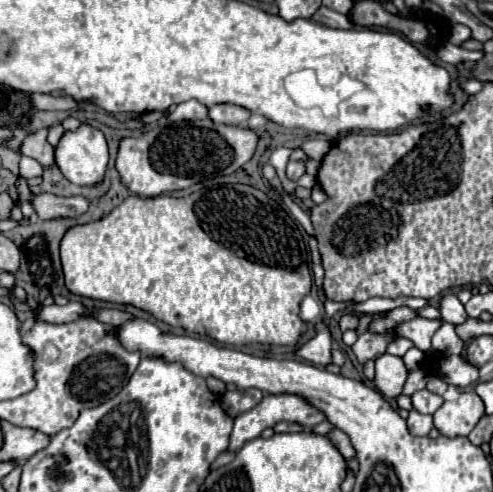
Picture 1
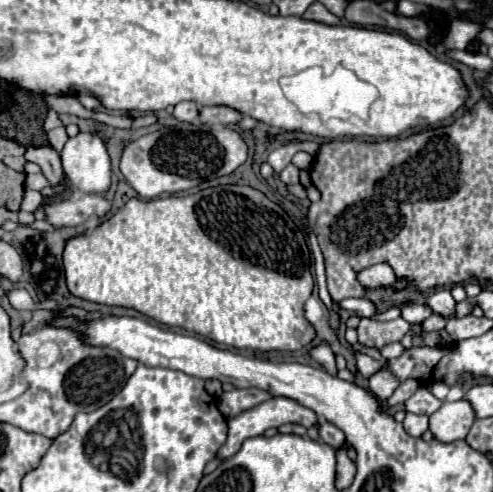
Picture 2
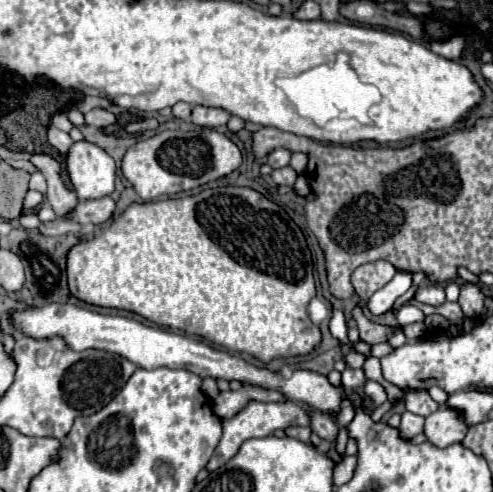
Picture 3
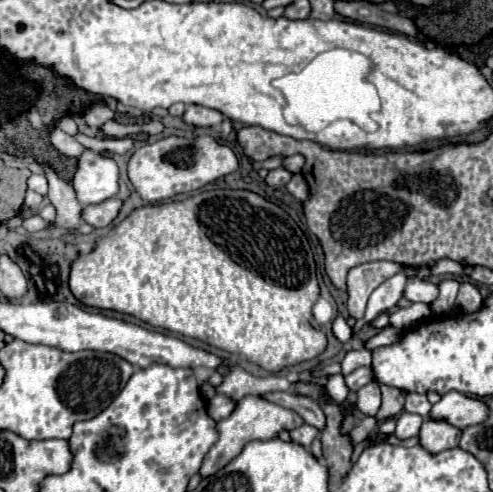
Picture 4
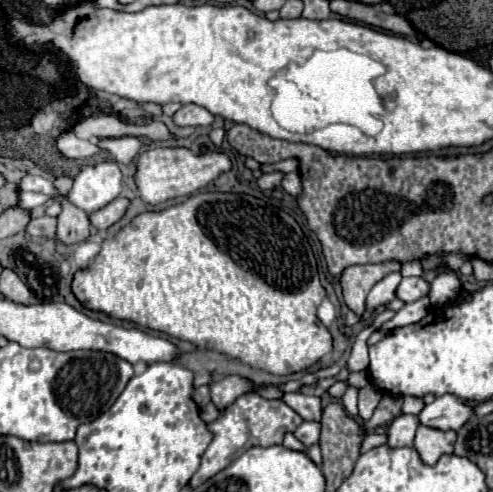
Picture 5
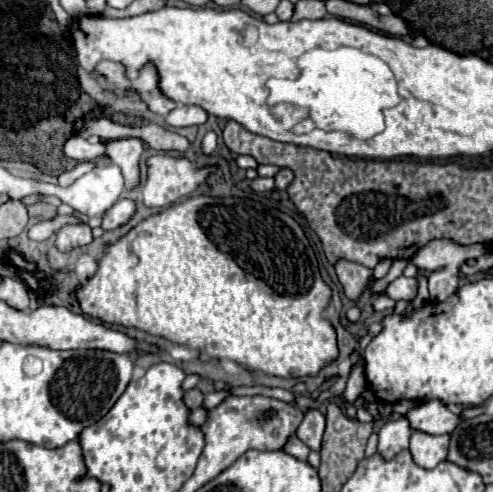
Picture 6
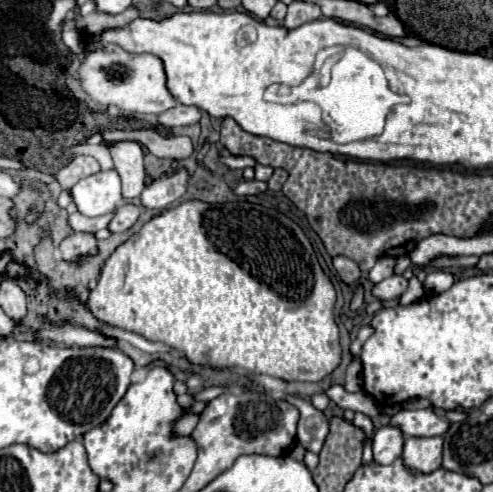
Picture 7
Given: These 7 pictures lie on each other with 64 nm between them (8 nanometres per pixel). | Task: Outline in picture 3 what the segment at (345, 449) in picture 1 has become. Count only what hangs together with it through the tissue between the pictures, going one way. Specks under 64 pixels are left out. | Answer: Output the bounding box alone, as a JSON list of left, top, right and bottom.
[304,406,338,442]

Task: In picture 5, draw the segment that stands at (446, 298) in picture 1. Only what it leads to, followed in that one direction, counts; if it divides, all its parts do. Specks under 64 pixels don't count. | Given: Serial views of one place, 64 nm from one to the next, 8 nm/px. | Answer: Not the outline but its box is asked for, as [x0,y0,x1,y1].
[396,278,430,302]

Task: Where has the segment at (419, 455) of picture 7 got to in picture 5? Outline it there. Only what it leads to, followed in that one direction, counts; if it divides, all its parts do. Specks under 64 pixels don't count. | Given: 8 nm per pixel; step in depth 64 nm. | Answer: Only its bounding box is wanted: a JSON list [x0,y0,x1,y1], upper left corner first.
[414,428,456,466]

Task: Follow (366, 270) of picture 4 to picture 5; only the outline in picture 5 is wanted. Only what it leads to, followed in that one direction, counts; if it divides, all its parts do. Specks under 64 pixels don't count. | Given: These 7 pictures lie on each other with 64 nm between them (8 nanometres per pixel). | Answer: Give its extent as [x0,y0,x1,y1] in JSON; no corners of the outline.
[340,262,400,316]

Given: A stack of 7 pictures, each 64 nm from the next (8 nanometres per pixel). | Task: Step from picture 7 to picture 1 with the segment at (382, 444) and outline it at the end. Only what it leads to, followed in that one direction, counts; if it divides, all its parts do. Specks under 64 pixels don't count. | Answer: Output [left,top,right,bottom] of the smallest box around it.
[408,412,434,436]

